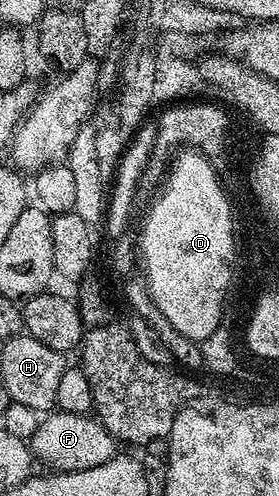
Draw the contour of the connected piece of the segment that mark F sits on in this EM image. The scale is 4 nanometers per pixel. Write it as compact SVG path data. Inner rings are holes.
M55 410L50 414L44 415L40 420L43 421L40 422L39 429L32 434L31 438L29 437L30 449L36 461L41 462L41 460L44 460L49 467L56 468L59 471L56 473L84 472L93 466L101 466L105 462L109 462L117 454L115 437L105 430L105 426L99 423L94 415L82 416L81 414L69 414L68 412Z

